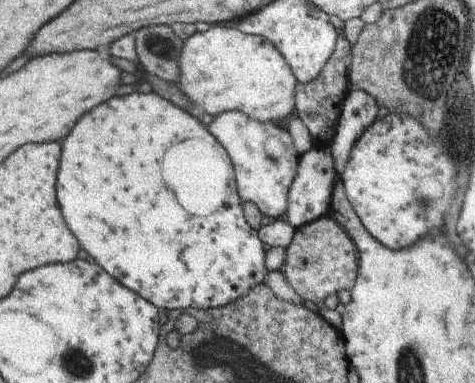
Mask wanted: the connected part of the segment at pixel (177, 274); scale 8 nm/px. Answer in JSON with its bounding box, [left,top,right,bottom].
[57,90,269,310]

